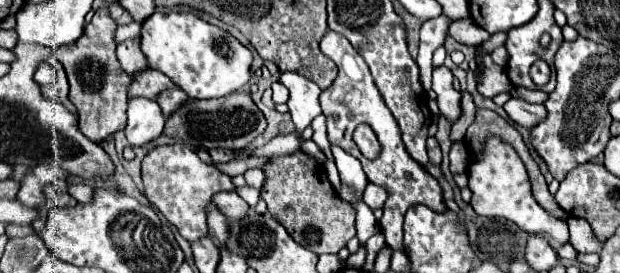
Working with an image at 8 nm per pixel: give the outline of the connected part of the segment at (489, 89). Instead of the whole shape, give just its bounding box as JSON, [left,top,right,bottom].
[477,53,513,96]

